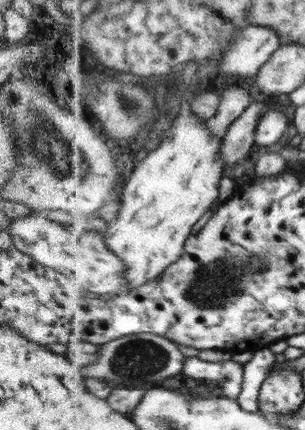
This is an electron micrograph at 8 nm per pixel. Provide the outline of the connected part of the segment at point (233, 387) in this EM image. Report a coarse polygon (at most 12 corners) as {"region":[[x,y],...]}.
{"region":[[187,357],[185,374],[216,382],[223,396],[238,400],[244,365],[228,359]]}

